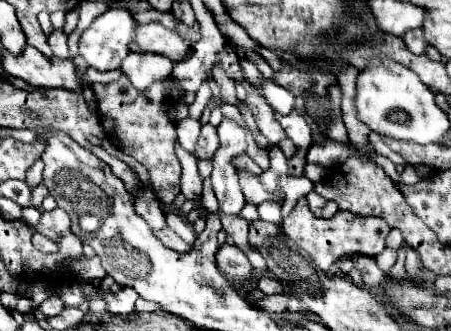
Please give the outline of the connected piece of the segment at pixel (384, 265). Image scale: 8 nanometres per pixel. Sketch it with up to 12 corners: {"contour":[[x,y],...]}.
{"contour":[[385,248],[377,258],[381,270],[389,270],[397,254],[393,248]]}

